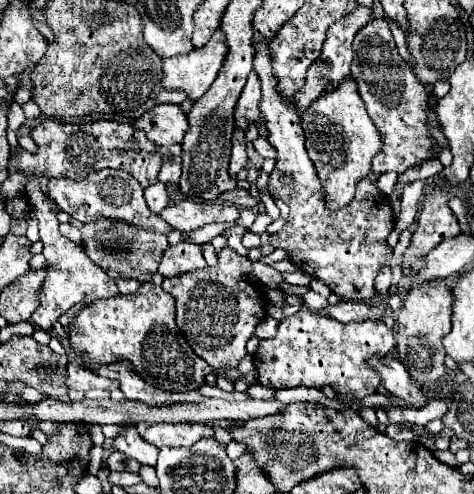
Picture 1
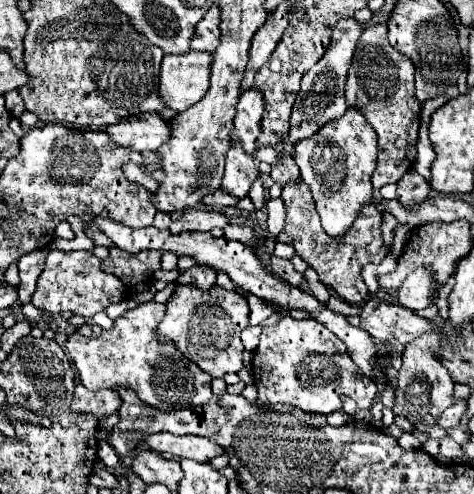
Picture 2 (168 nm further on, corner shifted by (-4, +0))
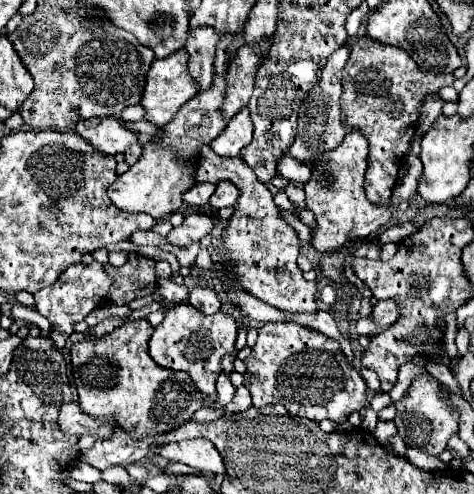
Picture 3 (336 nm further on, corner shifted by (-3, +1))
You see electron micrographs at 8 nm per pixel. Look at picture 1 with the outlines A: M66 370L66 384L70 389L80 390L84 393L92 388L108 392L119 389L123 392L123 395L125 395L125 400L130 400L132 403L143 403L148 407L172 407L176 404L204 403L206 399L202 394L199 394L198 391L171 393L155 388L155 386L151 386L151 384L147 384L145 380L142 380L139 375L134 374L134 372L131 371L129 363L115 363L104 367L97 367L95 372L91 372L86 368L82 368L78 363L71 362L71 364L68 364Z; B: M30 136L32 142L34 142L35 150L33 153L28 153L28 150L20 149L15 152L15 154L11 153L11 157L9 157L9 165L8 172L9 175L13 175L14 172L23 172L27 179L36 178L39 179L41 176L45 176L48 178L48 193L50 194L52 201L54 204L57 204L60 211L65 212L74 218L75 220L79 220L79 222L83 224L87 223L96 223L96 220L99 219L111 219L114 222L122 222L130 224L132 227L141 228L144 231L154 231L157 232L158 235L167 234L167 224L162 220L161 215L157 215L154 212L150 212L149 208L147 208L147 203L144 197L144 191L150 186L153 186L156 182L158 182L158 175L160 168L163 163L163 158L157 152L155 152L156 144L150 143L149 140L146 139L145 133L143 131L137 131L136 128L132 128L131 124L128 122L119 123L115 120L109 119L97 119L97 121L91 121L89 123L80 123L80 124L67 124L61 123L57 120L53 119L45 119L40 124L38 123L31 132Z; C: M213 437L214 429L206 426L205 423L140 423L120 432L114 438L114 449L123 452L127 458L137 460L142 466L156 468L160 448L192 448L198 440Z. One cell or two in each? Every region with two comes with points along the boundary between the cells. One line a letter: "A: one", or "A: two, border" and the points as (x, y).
A: two, border (94, 372), (115, 379), (118, 388)
B: two, border (49, 180), (53, 178), (80, 180), (93, 171), (111, 167), (128, 171), (143, 191)
C: two, border (135, 426), (138, 435), (142, 439), (159, 448)

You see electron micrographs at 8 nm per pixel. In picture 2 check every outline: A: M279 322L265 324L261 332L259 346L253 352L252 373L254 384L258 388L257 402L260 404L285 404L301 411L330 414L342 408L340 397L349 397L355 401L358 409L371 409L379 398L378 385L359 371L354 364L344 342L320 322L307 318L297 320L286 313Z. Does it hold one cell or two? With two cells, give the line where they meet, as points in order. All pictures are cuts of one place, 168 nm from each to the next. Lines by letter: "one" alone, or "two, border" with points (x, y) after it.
A: one

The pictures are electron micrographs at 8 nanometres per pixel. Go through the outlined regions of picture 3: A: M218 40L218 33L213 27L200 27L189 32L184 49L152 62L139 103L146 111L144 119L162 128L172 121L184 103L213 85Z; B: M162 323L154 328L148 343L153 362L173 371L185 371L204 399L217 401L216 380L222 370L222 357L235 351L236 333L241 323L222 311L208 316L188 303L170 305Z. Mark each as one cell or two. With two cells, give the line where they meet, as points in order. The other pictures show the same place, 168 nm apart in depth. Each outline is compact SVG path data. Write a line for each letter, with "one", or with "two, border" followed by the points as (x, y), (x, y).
A: two, border (184, 48), (189, 55), (186, 66), (187, 72), (195, 84), (197, 93)
B: one

